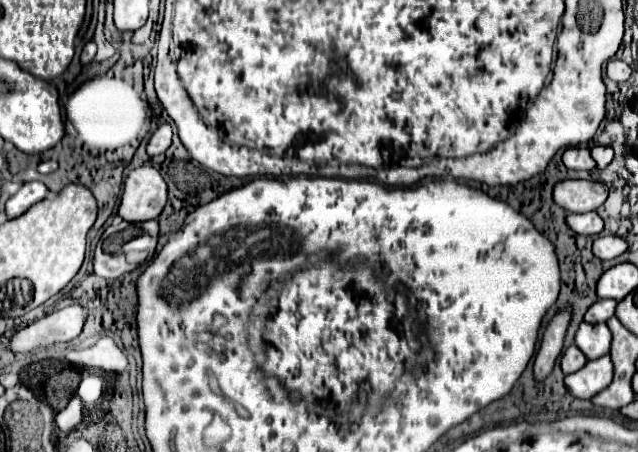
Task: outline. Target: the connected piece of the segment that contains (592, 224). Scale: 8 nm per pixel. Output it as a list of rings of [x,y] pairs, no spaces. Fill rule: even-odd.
[[[583,213],[583,215],[569,215],[567,217],[569,229],[581,235],[599,235],[603,231],[603,219],[597,213]]]

